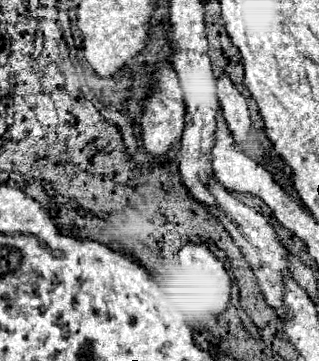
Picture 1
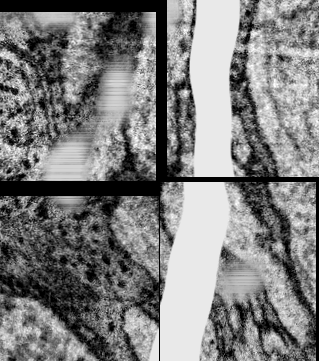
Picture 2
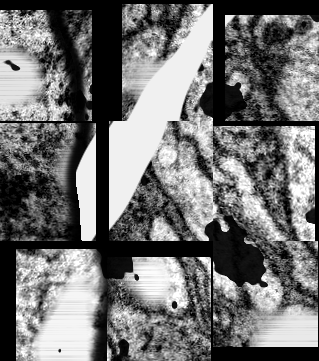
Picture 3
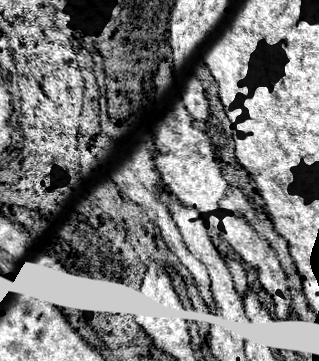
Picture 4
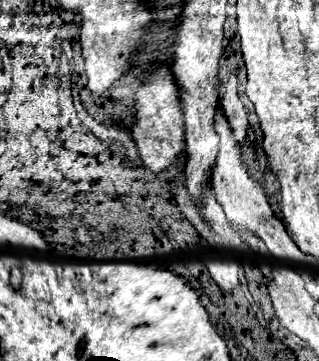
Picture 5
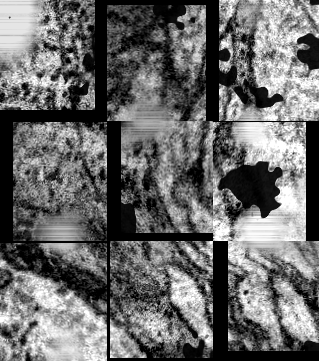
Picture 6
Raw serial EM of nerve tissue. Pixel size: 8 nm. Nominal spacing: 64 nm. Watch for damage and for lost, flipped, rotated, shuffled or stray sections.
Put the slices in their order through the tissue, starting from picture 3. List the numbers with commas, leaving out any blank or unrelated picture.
3, 6, 4, 2, 5, 1

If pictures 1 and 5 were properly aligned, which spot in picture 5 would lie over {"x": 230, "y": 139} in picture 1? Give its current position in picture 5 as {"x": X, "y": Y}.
{"x": 231, "y": 163}

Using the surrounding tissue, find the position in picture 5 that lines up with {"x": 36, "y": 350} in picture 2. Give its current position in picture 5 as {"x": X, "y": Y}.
{"x": 85, "y": 285}

